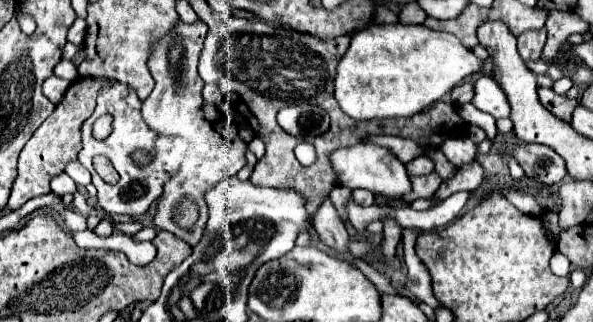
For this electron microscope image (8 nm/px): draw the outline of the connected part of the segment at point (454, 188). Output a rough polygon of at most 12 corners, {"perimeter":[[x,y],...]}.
{"perimeter":[[477,161],[458,168],[443,181],[432,206],[458,191],[472,192],[481,184]]}

